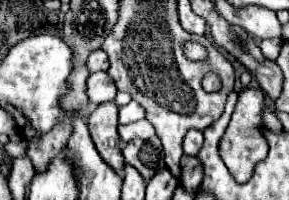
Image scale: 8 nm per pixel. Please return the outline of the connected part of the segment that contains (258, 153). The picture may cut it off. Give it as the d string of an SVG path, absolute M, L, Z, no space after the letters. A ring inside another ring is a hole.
M246 88L240 92L236 110L232 114L232 120L220 140L220 156L230 170L232 176L236 176L238 182L246 182L252 176L254 166L268 156L268 142L266 142L266 128L262 122L262 108L264 108L264 94L260 88Z

